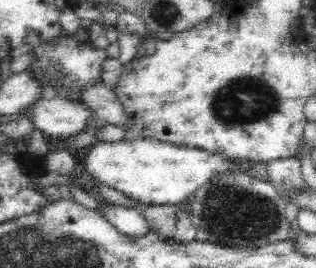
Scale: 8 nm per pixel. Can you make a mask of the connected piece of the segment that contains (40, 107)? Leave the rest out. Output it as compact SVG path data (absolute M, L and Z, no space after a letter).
M57 96L37 99L19 112L20 116L29 115L33 130L40 130L47 138L71 136L81 132L92 114L87 105Z

